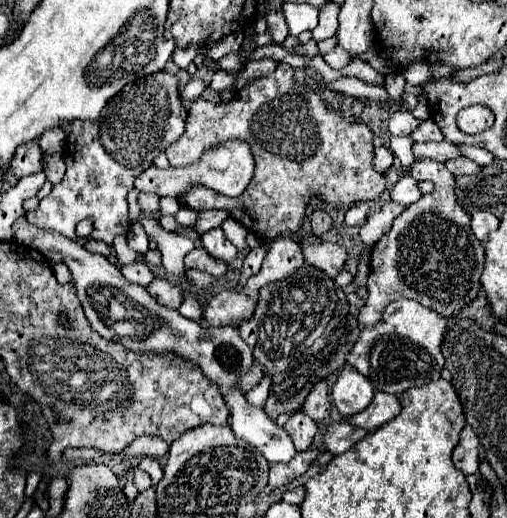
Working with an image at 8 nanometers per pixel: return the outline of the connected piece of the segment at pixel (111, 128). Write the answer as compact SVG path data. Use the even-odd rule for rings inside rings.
M166 71L154 73L154 75L138 79L132 85L126 85L126 89L122 89L122 93L112 97L96 123L80 121L80 119L74 121L72 131L66 139L66 149L64 149L66 175L58 185L52 187L50 195L40 199L40 205L36 211L26 213L26 219L32 225L38 225L38 229L58 231L70 239L76 239L78 221L90 217L90 219L94 219L94 231L92 231L90 239L104 241L106 245L112 245L114 237L126 235L128 233L126 195L134 185L134 177L138 177L142 171L146 171L152 165L152 159L184 133L184 121L186 121L188 113L182 107L178 93L180 93L178 77L174 77ZM102 133L108 133L108 147L100 141Z

